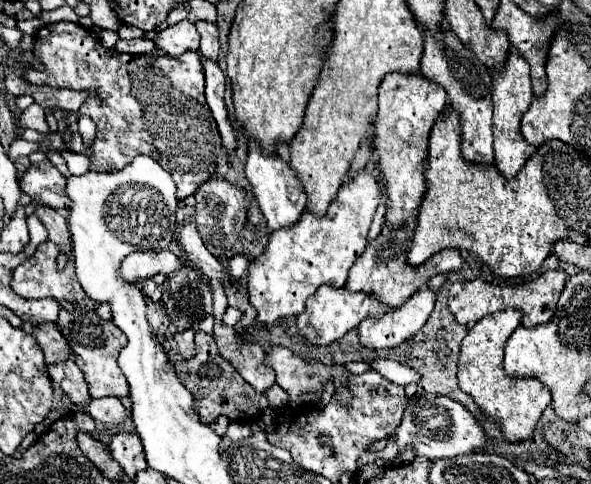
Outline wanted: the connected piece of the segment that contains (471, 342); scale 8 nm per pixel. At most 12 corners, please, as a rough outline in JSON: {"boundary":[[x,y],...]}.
{"boundary":[[520,311],[480,319],[464,337],[458,385],[500,423],[532,437],[550,391],[510,379],[504,345]]}

